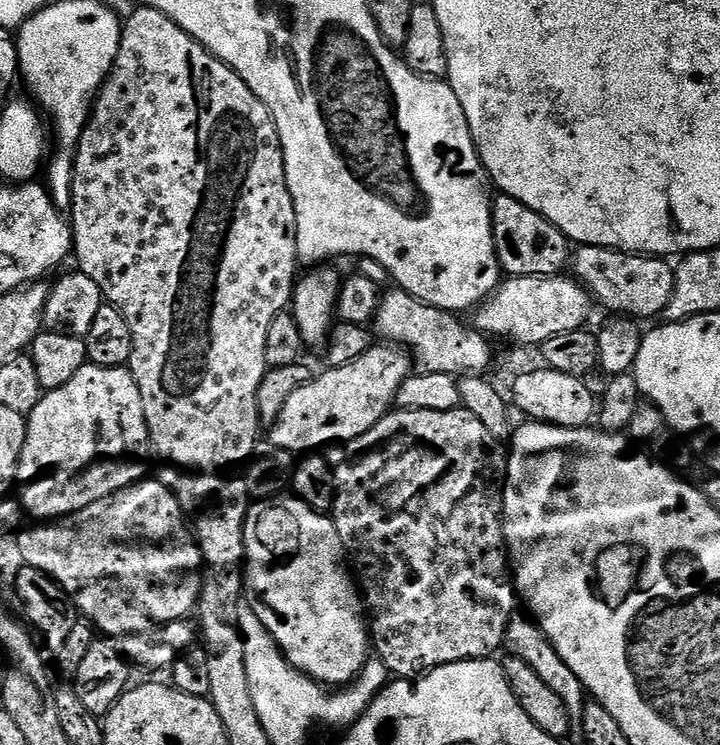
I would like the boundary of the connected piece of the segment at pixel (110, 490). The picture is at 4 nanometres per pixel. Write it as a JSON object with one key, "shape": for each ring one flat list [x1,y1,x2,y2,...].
{"shape":[[91,362,84,364,70,382,47,389,27,417,26,442,18,458,15,483,20,484,20,507,36,519,33,521,55,522,73,516,78,510,137,484,145,479,147,472,144,471,147,468,149,471,150,449,142,394,138,394,138,382,134,382,127,367,103,368]]}

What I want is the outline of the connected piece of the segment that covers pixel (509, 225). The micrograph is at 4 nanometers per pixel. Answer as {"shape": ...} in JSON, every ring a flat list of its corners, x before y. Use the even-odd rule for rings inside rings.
{"shape":[[500,194,492,202,492,233,496,257,508,276,559,276,569,267,573,245,541,212,530,210,518,198]]}

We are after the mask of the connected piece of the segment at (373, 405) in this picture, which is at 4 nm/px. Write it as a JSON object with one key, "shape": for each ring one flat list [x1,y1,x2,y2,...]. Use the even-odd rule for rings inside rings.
{"shape":[[391,342,377,343,370,350,366,350,362,358,346,362,346,366,325,367,326,370,321,376,320,373,313,375,310,382,298,386,298,390,290,394,290,398,282,406,282,414,278,414,276,421,267,429,267,443,293,454,308,454,313,450,324,450,320,448,326,447,327,444,336,444,339,440,347,442,358,439,362,434,366,434,366,430,373,428,383,416,393,411,398,386,406,382,413,368,412,357,407,351]]}

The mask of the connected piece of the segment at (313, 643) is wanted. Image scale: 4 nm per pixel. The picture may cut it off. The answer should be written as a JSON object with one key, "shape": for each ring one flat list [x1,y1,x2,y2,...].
{"shape":[[295,494,253,503,244,523,244,587,246,602,258,614,258,622,266,626,284,657,299,672,321,686,348,686,364,671,368,652,370,656,370,624,358,585,346,567,338,530,325,513,315,512]]}

